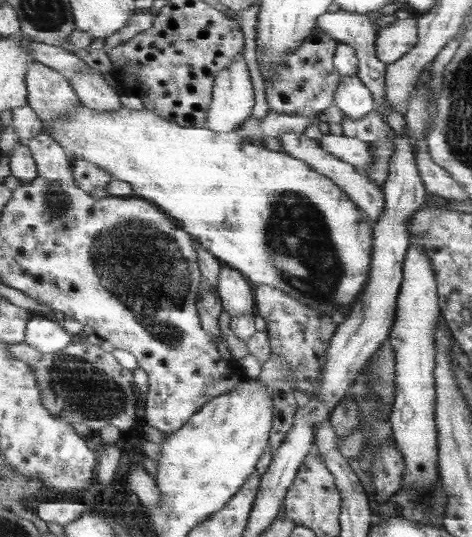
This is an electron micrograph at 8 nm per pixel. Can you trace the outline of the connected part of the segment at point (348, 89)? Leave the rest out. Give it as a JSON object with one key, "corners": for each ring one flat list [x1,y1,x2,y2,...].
{"corners":[[358,75,341,77,335,105,350,118,366,116,376,108,373,92]]}

